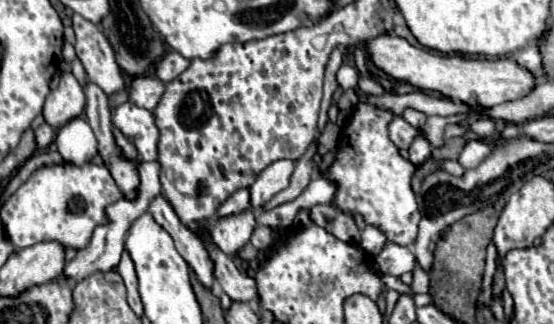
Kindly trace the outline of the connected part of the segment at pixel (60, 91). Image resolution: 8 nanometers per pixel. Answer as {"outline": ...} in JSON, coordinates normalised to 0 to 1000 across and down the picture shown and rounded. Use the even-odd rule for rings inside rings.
{"outline":[[[117,225],[99,281],[92,281],[78,318],[78,367],[96,398],[106,398],[121,373],[153,349],[153,287],[132,225]]]}

